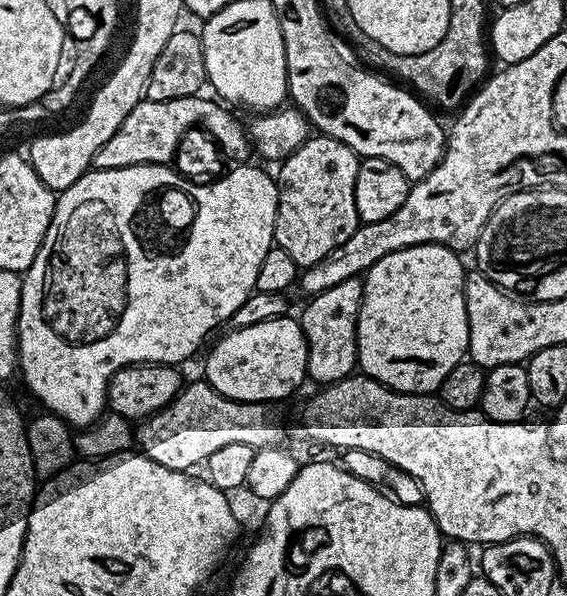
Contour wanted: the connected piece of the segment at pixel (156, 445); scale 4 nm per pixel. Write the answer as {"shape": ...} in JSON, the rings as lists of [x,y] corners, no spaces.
{"shape":[[[198,380],[186,385],[175,397],[173,402],[155,412],[150,418],[140,423],[135,434],[135,442],[140,453],[146,454],[155,464],[163,464],[163,468],[172,470],[192,471],[192,466],[200,467],[211,456],[211,452],[219,452],[226,444],[247,444],[254,448],[262,446],[276,446],[282,440],[281,430],[269,419],[266,403],[264,402],[236,402],[223,396],[216,388],[204,380]]]}

